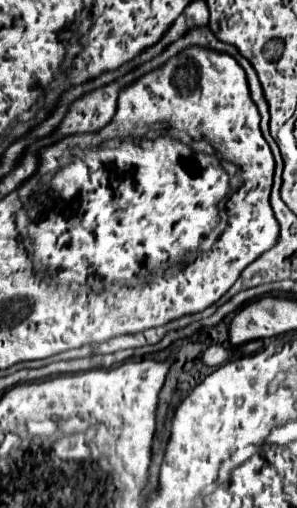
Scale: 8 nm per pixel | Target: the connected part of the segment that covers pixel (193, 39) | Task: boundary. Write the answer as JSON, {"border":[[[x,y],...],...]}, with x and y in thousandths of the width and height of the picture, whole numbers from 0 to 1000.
{"border":[[[700,49],[640,57],[626,69],[613,69],[599,81],[586,81],[586,89],[566,89],[532,112],[545,112],[552,120],[566,120],[566,112],[586,112],[606,96],[620,96],[620,93],[633,93],[633,89],[687,89],[687,93],[707,93],[707,96],[741,96],[741,100],[774,104],[781,112],[795,112],[795,120],[808,116],[808,100],[788,96],[781,89],[747,85],[741,77],[727,77],[727,69],[707,61]]]}

